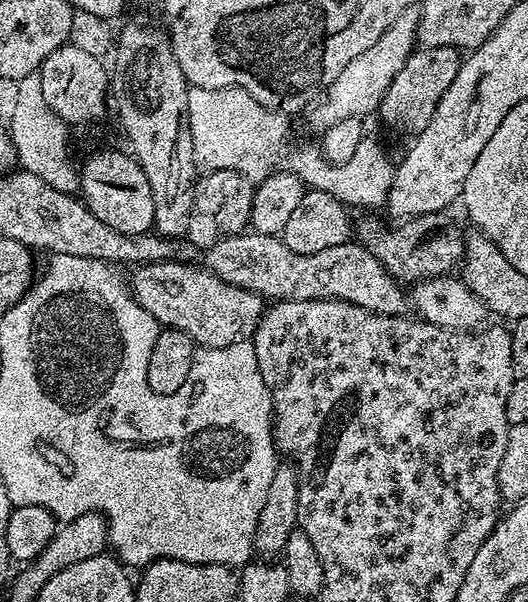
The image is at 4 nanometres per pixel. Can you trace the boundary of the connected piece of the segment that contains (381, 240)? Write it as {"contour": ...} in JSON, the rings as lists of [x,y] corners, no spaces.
{"contour":[[[445,212],[426,213],[423,217],[403,220],[395,229],[381,225],[376,218],[357,222],[356,237],[369,253],[376,255],[391,275],[402,283],[423,281],[429,277],[444,277],[459,264],[464,252],[464,233],[454,226],[454,221]]]}

